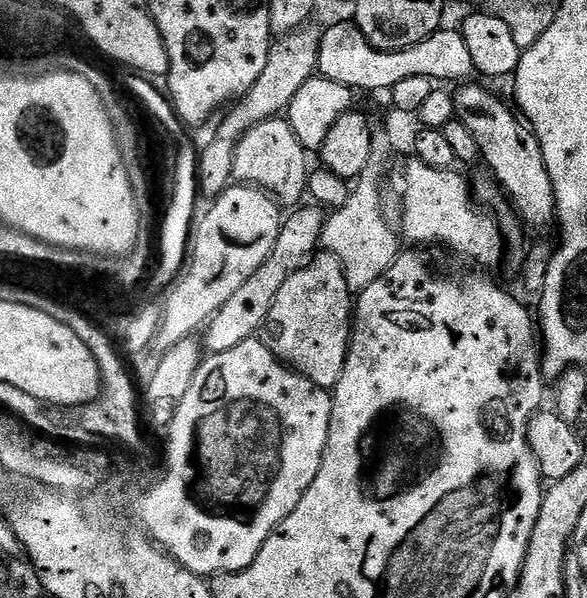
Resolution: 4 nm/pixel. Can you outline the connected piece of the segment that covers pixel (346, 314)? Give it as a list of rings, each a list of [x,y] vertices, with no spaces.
[[[318,251],[310,264],[295,270],[283,282],[279,294],[275,294],[275,302],[271,302],[259,339],[281,363],[315,382],[315,386],[331,390],[343,374],[349,353],[354,307],[355,296],[349,291],[343,266],[330,252]]]

